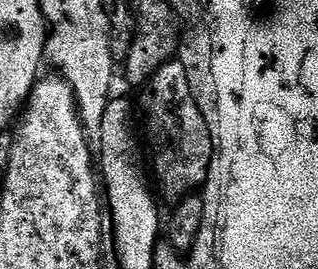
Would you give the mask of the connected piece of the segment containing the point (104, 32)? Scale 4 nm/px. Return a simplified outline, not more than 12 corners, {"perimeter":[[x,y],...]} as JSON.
{"perimeter":[[112,18],[51,33],[86,124],[111,106]]}

